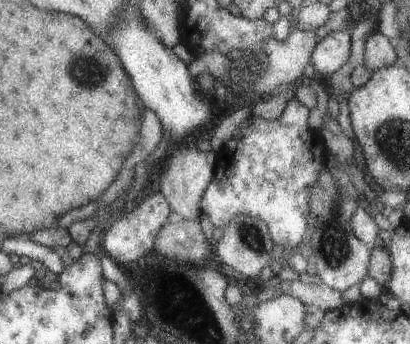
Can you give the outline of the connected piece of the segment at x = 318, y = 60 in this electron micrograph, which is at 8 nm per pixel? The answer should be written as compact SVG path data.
M348 28L343 31L331 31L317 42L310 56L310 64L315 70L317 79L330 77L348 60L350 42Z

